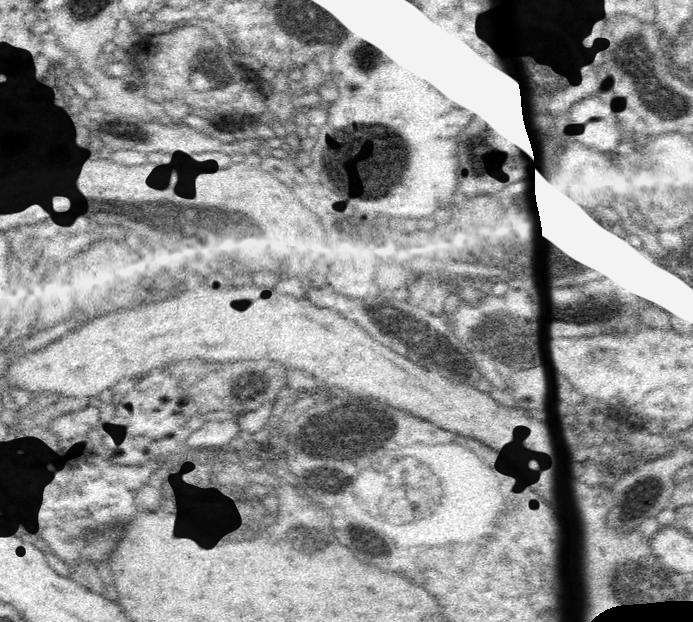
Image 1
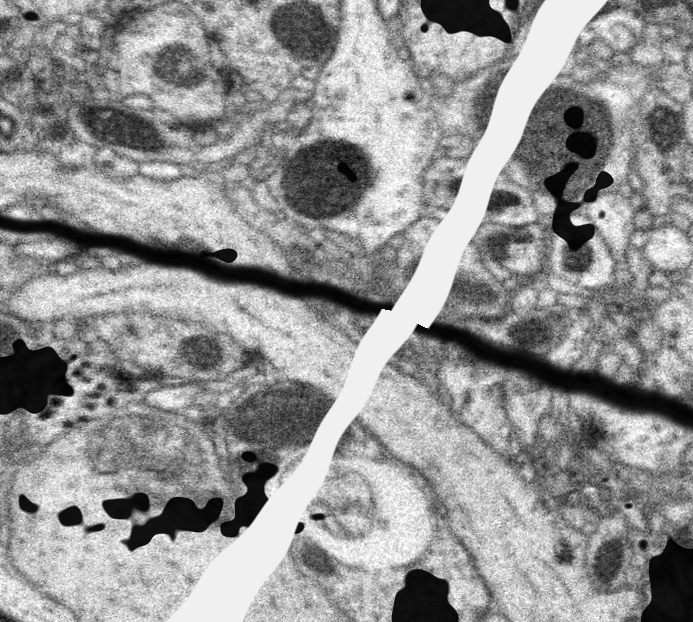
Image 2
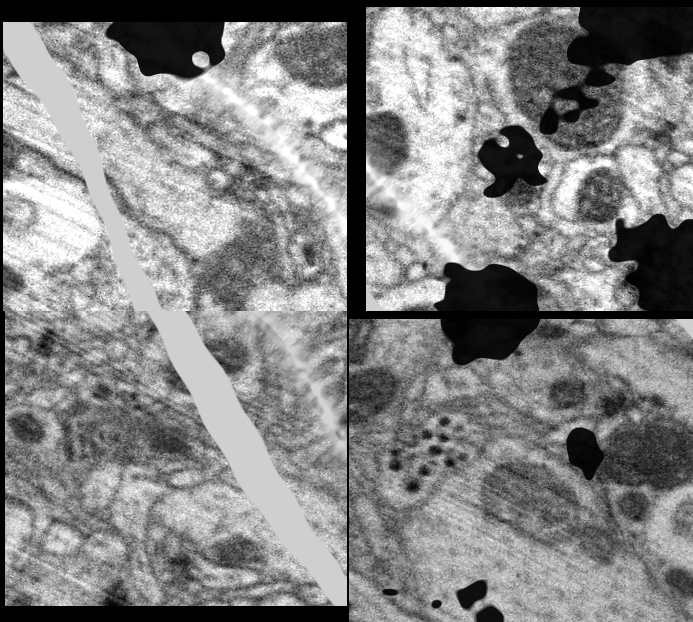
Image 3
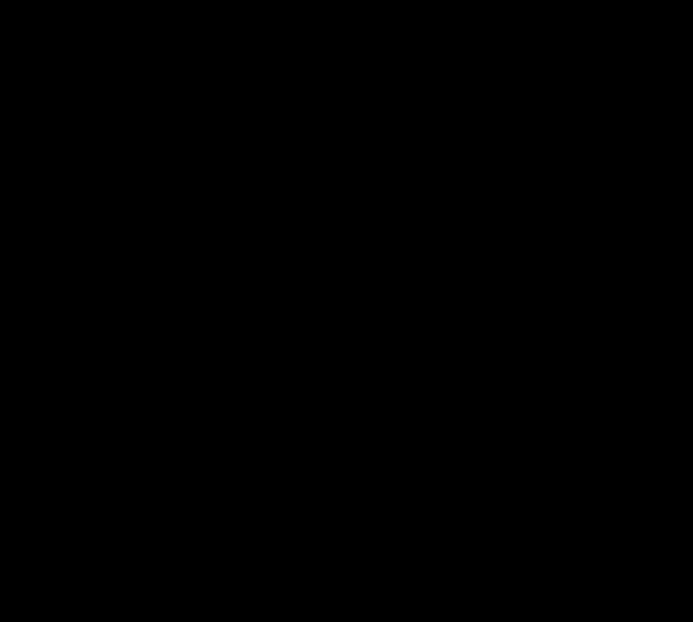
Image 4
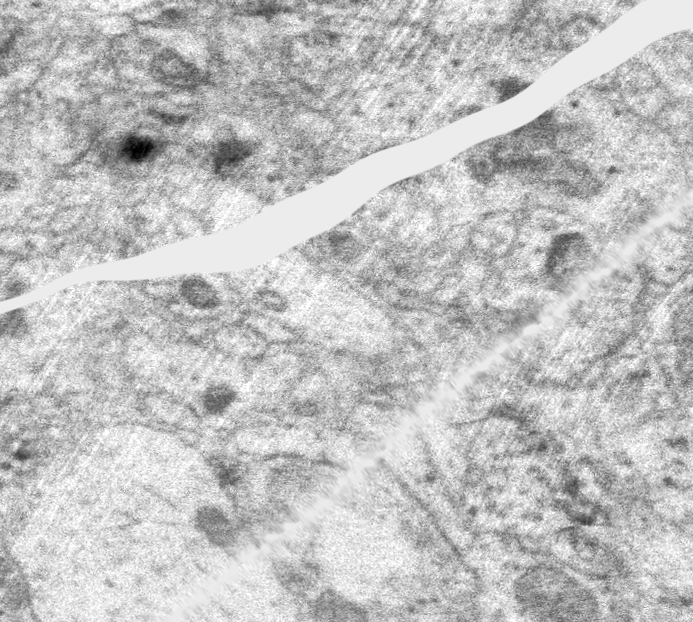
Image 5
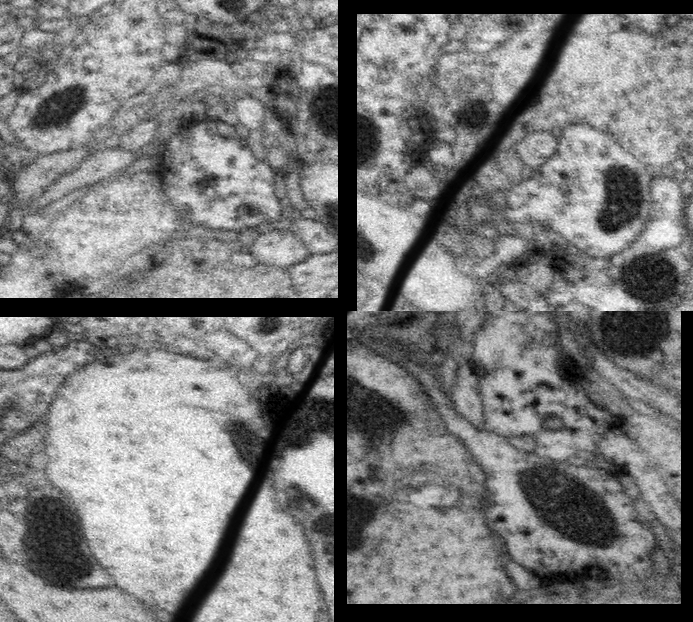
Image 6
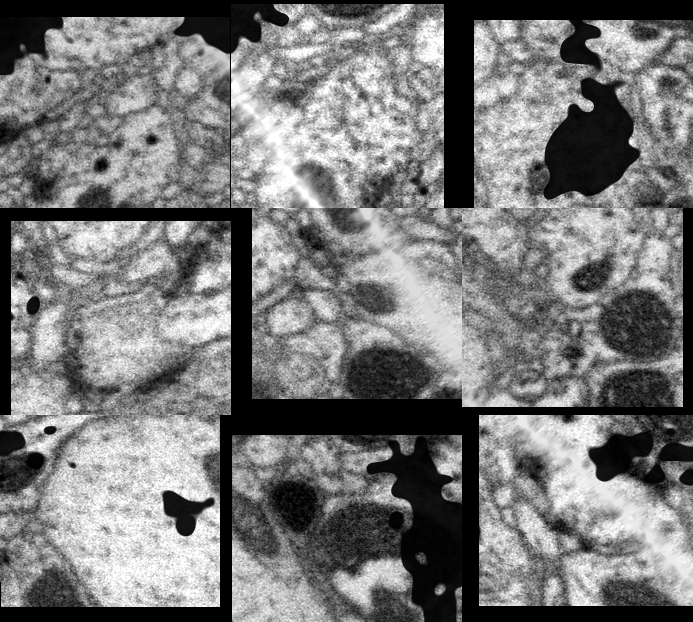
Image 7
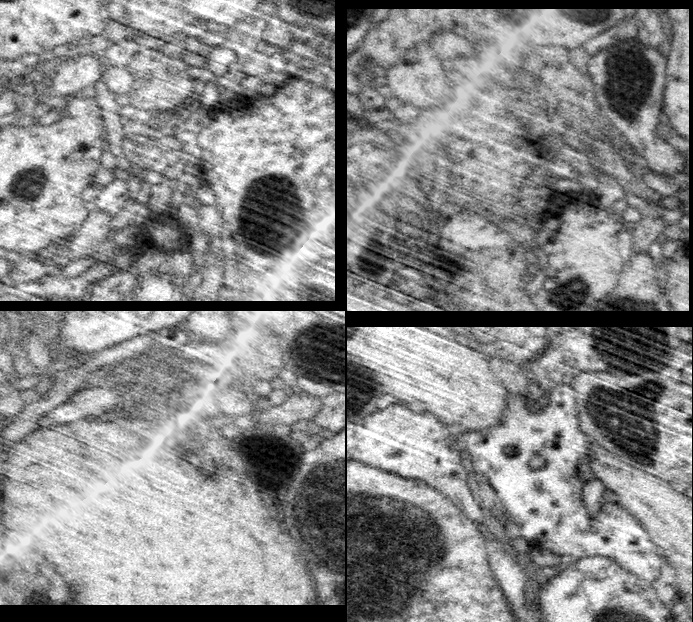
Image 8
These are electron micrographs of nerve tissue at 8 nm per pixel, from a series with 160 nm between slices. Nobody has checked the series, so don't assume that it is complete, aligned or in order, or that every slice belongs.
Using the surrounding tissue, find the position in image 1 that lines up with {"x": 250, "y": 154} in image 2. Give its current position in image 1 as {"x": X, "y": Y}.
{"x": 287, "y": 140}

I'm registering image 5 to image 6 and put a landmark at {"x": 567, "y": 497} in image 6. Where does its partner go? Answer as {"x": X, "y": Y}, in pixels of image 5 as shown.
{"x": 560, "y": 601}

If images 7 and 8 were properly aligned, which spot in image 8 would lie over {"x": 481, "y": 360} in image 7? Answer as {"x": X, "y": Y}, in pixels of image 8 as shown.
{"x": 473, "y": 379}

